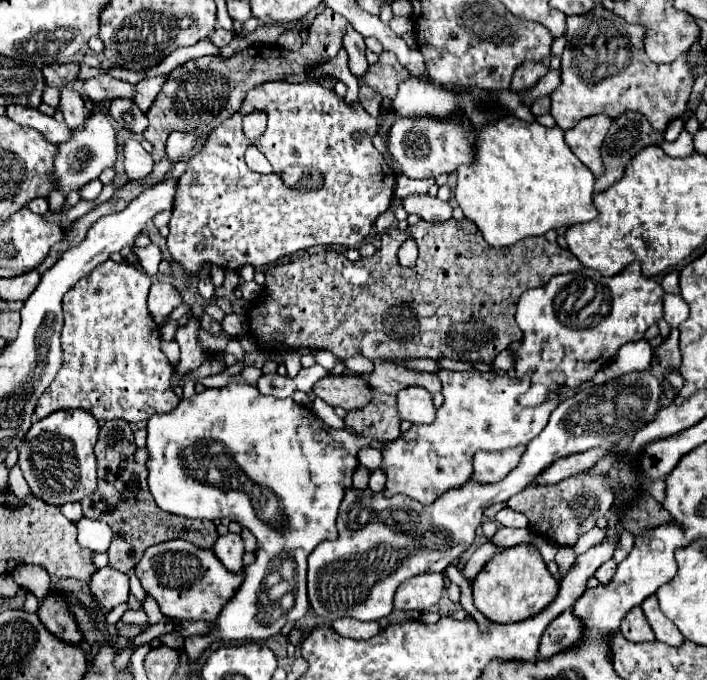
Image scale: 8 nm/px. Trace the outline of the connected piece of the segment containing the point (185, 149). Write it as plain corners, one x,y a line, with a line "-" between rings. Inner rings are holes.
171,132
165,154
169,156
171,162
179,162
183,156
189,156
189,152
195,148
197,142
199,138
191,136
189,132

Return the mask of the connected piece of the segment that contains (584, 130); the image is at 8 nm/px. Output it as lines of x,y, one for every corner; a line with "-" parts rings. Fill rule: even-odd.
597,114
597,116
583,118
575,128
565,132
565,140
567,140
569,148
573,150
573,154
595,176
603,174
603,162
601,162
599,148
603,144
607,130
611,128
611,124
613,124
613,118
609,118
605,114

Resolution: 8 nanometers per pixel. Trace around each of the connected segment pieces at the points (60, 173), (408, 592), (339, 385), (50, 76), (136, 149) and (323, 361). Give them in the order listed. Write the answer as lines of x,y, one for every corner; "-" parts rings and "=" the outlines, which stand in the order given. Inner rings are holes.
93,112
87,118
85,128
73,130
73,136
69,142
59,144
59,154
55,158
55,184
57,190
63,194
69,194
73,188
83,188
87,182
99,178
99,174
105,168
113,168
117,156
117,142
115,142
115,130
109,116
103,112
=
423,574
405,580
395,594
397,610
429,610
435,606
443,592
443,574
=
327,376
315,382
313,396
325,400
329,406
341,406
347,412
359,410
371,402
371,388
367,388
361,376
=
53,62
43,68
43,76
47,80
47,86
65,86
79,76
79,62
=
127,140
123,146
123,154
125,154
125,172
131,180
143,180
145,176
151,174
153,170
153,158
149,152
145,152
145,148
139,144
139,140
=
319,350
319,352
315,352
315,360
317,360
317,364
321,364
321,366
327,368
327,370
333,370
333,366
339,362
339,358
337,358
335,354
331,354
329,350

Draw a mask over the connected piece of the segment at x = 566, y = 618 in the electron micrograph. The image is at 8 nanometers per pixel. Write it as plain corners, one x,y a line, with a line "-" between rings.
567,610
557,616
543,632
539,658
549,658
553,654
565,652
577,646
579,640
583,640
583,624
579,624
579,618
573,614
573,610

